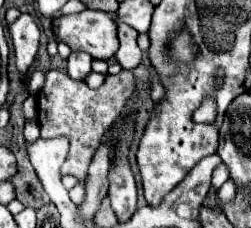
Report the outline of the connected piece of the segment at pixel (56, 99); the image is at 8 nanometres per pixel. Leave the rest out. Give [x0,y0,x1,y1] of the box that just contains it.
[37,71,134,185]

